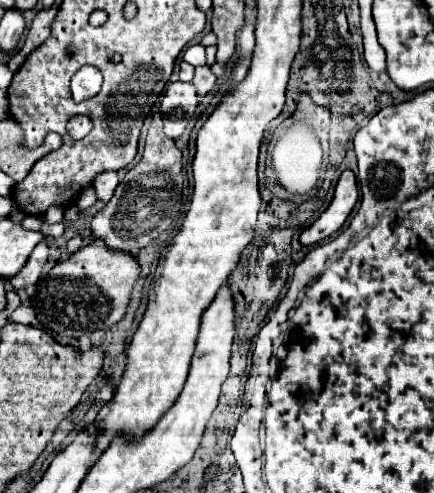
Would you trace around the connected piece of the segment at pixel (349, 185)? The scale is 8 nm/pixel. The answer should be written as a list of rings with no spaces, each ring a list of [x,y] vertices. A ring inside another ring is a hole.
[[[345,170],[341,174],[339,182],[337,182],[331,204],[327,206],[327,210],[309,228],[305,228],[301,232],[299,242],[303,246],[313,246],[313,244],[319,244],[321,240],[329,238],[331,234],[335,234],[345,224],[345,220],[351,214],[357,198],[359,198],[359,194],[357,194],[355,174],[351,170]]]

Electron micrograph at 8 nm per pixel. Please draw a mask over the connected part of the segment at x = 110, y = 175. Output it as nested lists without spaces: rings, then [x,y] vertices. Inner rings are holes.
[[[103,172],[101,176],[97,176],[95,182],[93,182],[93,188],[97,192],[97,198],[101,202],[109,202],[109,198],[113,196],[113,190],[115,190],[117,184],[119,184],[117,172]]]

